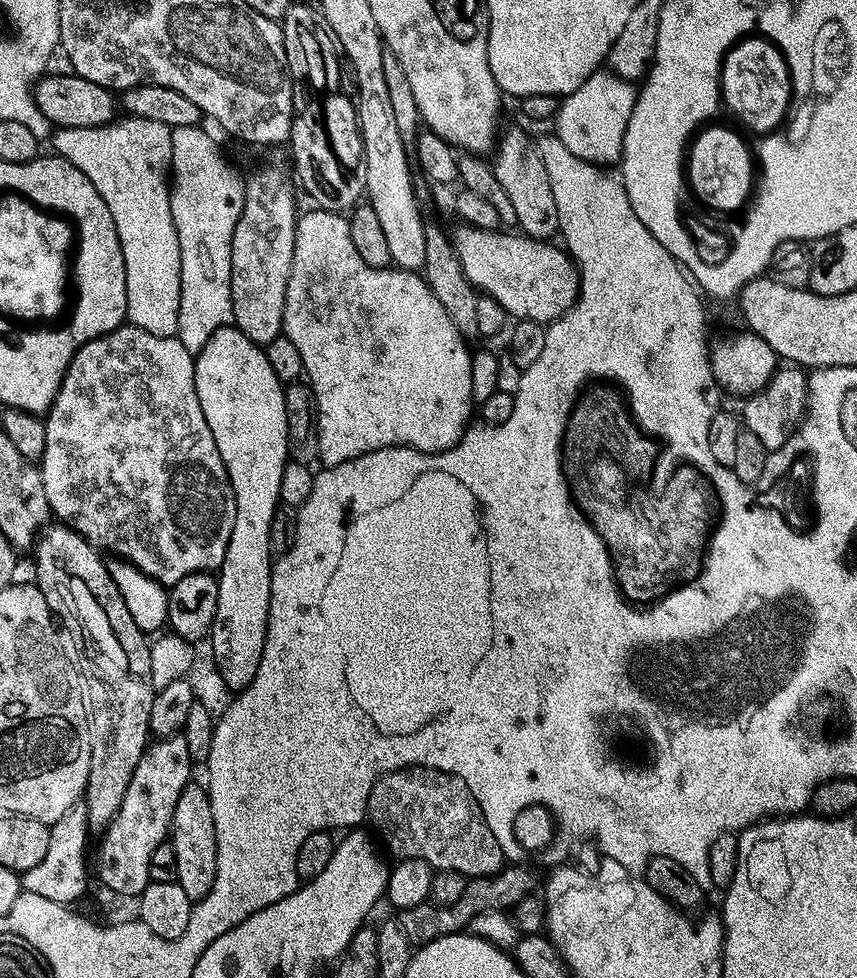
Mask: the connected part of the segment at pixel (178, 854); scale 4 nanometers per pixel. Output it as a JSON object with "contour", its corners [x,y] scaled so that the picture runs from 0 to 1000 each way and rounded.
{"contour":[[[221,800],[212,808],[212,812],[208,812],[208,820],[203,823],[203,834],[196,850],[196,859],[203,869],[203,881],[208,884],[205,903],[212,906],[212,910],[217,910],[217,914],[225,922],[231,922],[247,912],[254,881],[250,832],[245,828],[243,807],[237,801],[229,801]]]}

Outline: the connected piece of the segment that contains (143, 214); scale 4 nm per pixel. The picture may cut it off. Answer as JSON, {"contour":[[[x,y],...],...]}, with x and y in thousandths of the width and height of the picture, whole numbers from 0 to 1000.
{"contour":[[[146,118],[144,122],[113,131],[71,131],[62,134],[61,147],[65,150],[62,152],[64,158],[91,170],[91,174],[96,174],[96,178],[110,186],[110,194],[119,198],[119,207],[124,207],[128,223],[133,223],[138,247],[142,252],[142,264],[147,268],[148,330],[153,334],[170,337],[170,342],[204,344],[212,292],[212,268],[208,256],[208,239],[198,219],[201,132],[189,129],[189,125],[175,125],[175,121]]]}

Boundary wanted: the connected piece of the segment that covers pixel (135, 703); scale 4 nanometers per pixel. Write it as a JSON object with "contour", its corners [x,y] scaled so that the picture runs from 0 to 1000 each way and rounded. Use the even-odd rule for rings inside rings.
{"contour":[[[69,534],[53,539],[40,557],[41,564],[41,596],[68,631],[77,650],[79,645],[79,650],[89,662],[88,674],[91,676],[91,690],[98,704],[98,725],[103,727],[103,745],[107,760],[105,791],[97,817],[103,829],[104,848],[120,849],[126,846],[140,826],[142,816],[147,812],[147,804],[152,802],[152,796],[156,791],[156,783],[161,783],[168,766],[175,760],[173,735],[180,711],[175,696],[175,654],[163,645],[156,632],[152,632],[152,624],[147,624],[147,616],[142,616],[138,599],[133,599],[133,591],[126,585],[126,577],[117,574],[118,565],[102,552],[96,551],[85,540]]]}

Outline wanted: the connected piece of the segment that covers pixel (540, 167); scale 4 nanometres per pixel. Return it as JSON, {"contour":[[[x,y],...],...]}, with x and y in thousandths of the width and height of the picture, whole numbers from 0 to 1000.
{"contour":[[[606,129],[590,131],[576,155],[576,171],[586,194],[590,194],[600,211],[601,232],[620,245],[643,246],[652,238],[653,228],[651,210],[646,208],[646,194],[642,190],[642,178],[637,178],[632,157],[628,157],[622,140]]]}

